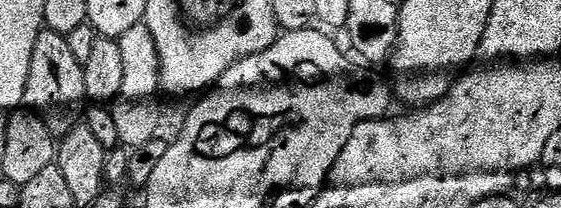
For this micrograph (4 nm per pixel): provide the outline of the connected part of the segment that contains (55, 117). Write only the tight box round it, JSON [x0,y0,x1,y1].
[23,28,87,138]

